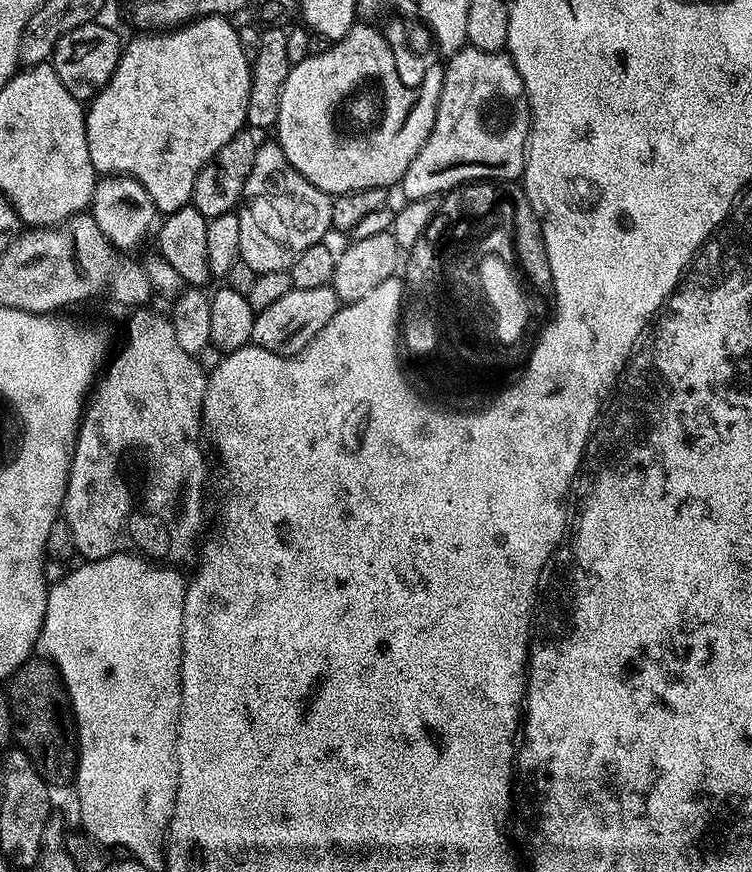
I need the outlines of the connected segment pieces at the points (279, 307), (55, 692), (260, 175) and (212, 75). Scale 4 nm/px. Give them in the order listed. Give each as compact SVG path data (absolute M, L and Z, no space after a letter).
M318 286L315 290L291 288L286 294L282 294L282 298L278 298L278 302L256 313L251 343L279 356L299 356L300 351L318 334L318 330L322 330L322 326L326 326L326 322L334 318L340 307L342 301L330 286Z
M29 658L6 681L12 715L12 738L15 747L23 750L34 762L38 774L49 786L71 785L76 778L78 745L68 693L60 682L60 673L47 658Z
M261 143L238 205L240 259L256 273L283 272L302 250L321 243L332 228L333 197L314 186L286 158L279 143Z
M204 16L168 31L136 34L140 36L123 45L112 81L87 105L86 142L97 173L132 176L150 194L157 213L167 214L185 207L192 199L202 169L245 127L252 65L242 50L237 25L232 23L223 16Z

